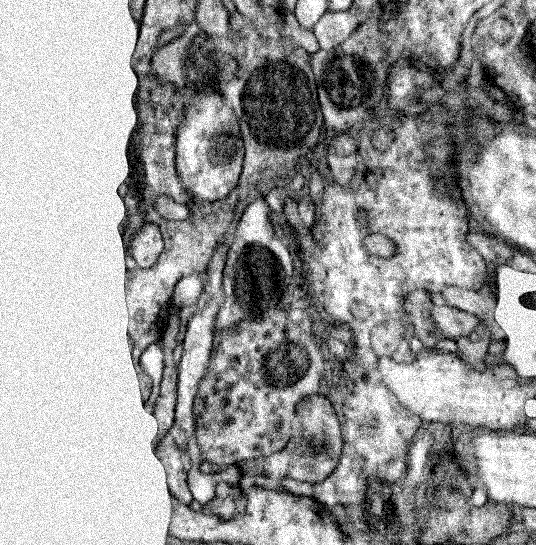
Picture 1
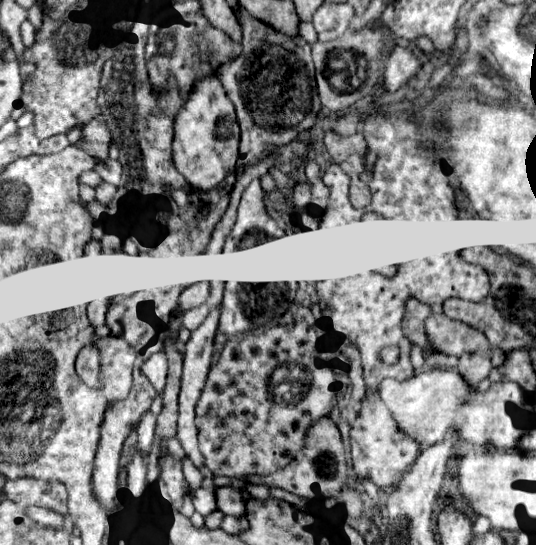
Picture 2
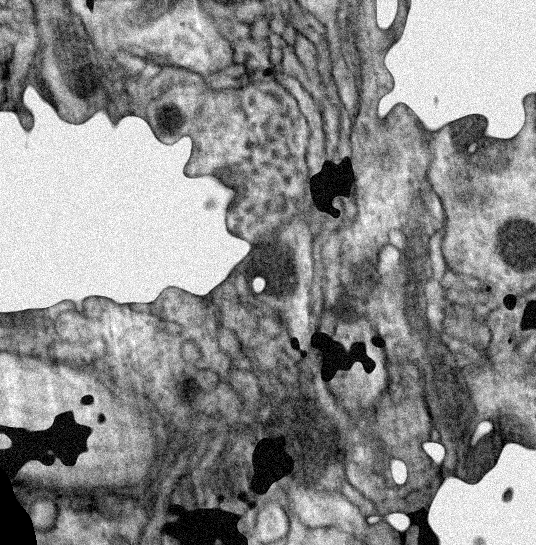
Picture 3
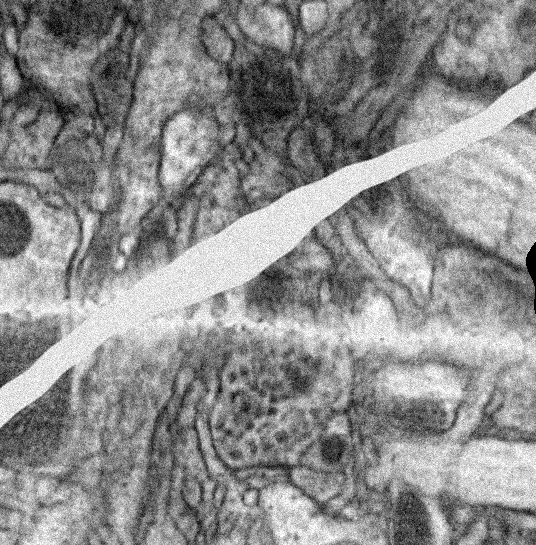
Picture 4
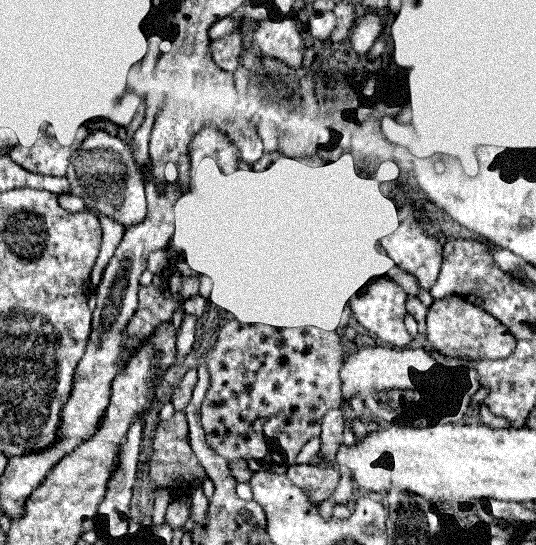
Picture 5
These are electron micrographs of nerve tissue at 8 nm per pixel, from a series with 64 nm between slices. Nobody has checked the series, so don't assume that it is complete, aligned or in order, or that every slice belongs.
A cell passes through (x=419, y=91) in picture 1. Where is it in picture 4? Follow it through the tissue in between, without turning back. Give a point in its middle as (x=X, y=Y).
(x=363, y=43)

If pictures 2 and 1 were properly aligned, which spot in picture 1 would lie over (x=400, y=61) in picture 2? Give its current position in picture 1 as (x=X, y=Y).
(x=402, y=73)

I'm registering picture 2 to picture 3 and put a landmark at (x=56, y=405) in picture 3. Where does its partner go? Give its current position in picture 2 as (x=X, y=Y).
(x=505, y=189)

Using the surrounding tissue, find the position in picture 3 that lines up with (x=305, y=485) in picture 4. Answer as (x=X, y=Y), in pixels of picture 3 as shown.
(x=187, y=77)

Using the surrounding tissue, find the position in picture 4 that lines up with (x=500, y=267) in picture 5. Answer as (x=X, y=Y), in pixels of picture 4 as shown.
(x=490, y=277)

